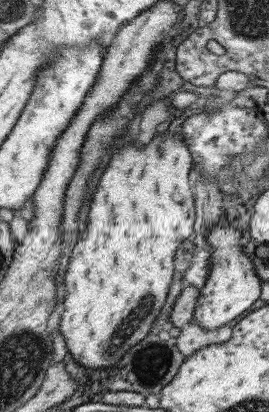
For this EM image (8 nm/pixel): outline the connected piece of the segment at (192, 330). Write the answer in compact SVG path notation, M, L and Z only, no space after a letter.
M193 321L186 329L182 329L180 334L176 336L177 350L188 357L194 351L206 347L206 345L214 345L214 343L224 343L230 339L231 329L228 325L224 325L212 332L202 332L200 327L197 327Z

